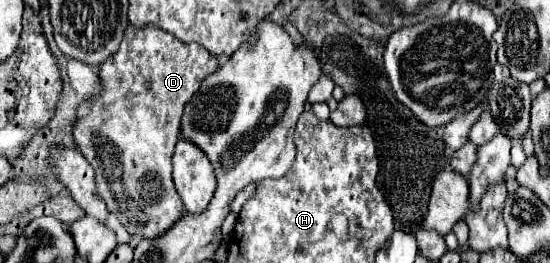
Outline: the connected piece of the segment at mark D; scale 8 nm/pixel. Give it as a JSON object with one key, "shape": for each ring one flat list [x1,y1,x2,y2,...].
{"shape":[[146,25,136,29,126,27,120,49,108,57,98,69,100,91,90,97,88,113,80,115,72,125,72,135,78,151,94,167,96,193,104,197,108,211,114,213,130,235,142,239,160,237,170,225,182,217,184,205,174,189,172,181,172,153,180,133,180,119,184,105,200,89,206,77,220,69,220,59,200,45,188,45,174,35]]}

